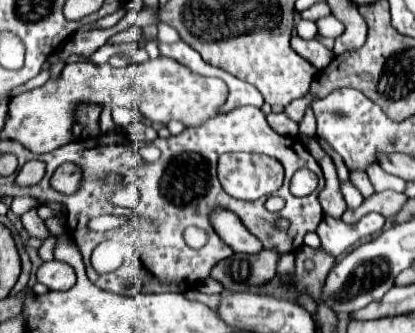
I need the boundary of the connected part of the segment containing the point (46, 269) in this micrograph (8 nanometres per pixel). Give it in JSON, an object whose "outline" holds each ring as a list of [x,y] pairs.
{"outline":[[[47,261],[37,271],[37,281],[53,291],[67,291],[75,285],[75,271],[63,261]]]}

